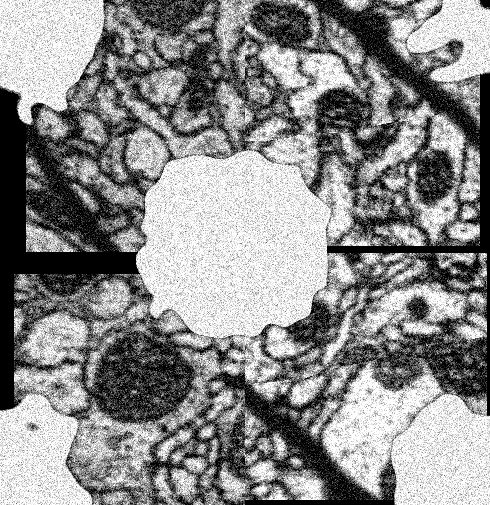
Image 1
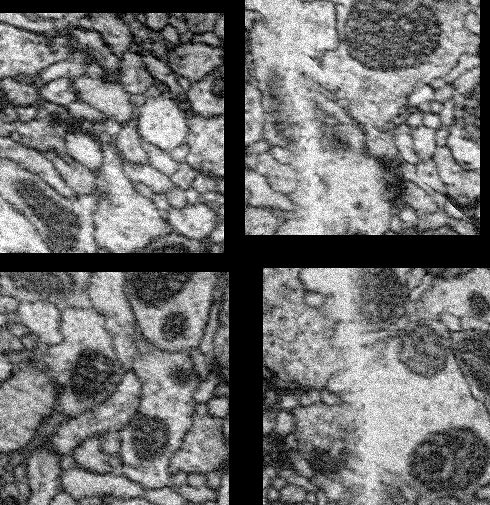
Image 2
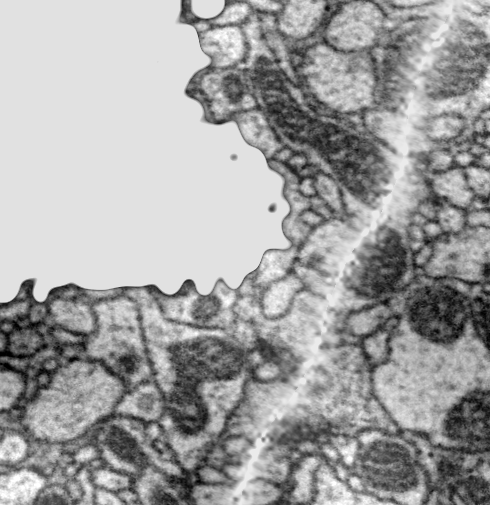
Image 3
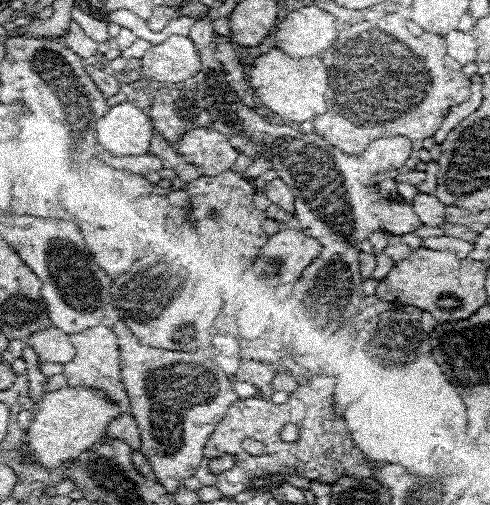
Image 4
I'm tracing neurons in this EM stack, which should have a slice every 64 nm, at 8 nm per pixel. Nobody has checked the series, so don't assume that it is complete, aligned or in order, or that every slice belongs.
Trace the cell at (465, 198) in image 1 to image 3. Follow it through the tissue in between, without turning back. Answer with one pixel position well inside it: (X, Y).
(346, 406)

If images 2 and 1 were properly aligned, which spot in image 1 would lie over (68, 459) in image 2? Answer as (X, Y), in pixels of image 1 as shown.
(356, 197)

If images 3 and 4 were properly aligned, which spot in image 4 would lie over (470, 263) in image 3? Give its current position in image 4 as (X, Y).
(421, 287)

